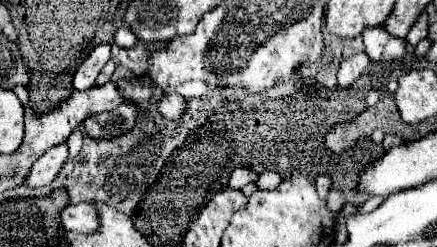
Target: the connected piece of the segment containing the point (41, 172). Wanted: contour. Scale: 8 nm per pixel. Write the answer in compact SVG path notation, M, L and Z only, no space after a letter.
M65 143L47 149L45 155L41 155L33 163L29 175L25 177L25 185L27 187L43 187L43 185L49 185L55 179L55 175L59 173L59 169L63 167L65 161L67 161L67 145Z

